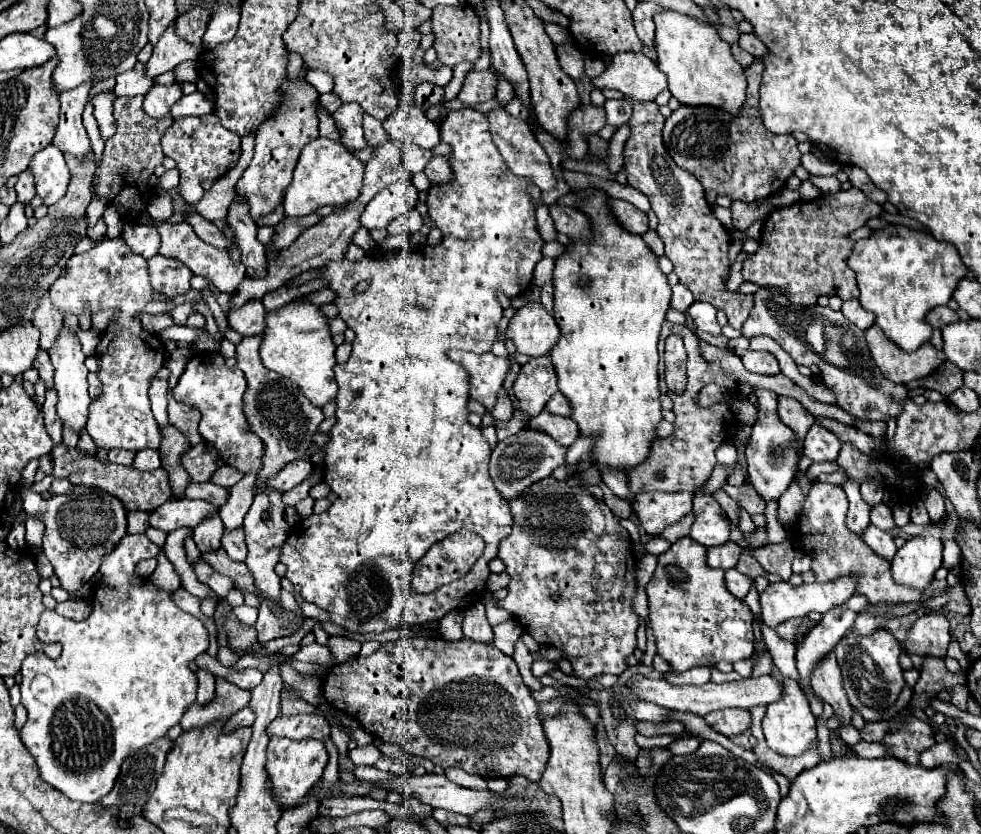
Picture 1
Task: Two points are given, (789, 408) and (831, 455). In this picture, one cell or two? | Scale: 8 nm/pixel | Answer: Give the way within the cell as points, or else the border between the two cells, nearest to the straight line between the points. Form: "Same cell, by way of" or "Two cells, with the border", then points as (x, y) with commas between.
Two cells, with the border (803, 450), (805, 437), (807, 436), (809, 429), (811, 429), (811, 427), (813, 426), (813, 423), (816, 422)

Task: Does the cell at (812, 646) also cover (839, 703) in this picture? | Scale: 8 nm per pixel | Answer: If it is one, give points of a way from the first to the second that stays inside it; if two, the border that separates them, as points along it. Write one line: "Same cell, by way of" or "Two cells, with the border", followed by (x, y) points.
Two cells, with the border (808, 686), (810, 684), (812, 672), (814, 672), (816, 666), (818, 666), (822, 658), (824, 658), (826, 654), (834, 652)

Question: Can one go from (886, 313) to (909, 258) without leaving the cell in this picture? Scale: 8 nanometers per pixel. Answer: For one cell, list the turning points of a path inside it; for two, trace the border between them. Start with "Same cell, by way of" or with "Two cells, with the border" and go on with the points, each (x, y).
Same cell, by way of (901, 265)

